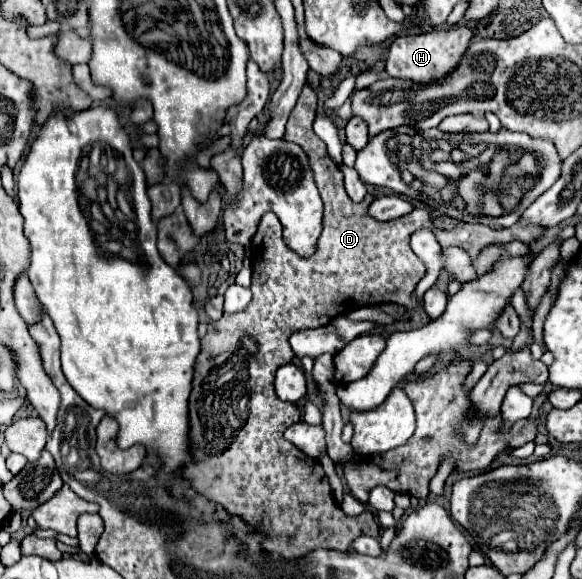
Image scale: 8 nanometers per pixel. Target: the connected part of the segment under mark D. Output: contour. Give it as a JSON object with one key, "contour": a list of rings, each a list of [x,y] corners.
{"contour":[[[306,83],[294,111],[290,113],[286,135],[284,139],[300,145],[304,153],[310,159],[310,167],[314,173],[314,181],[318,185],[320,197],[324,201],[324,231],[318,239],[318,249],[310,259],[302,259],[294,255],[284,239],[282,239],[282,225],[272,213],[264,213],[258,225],[256,235],[252,237],[252,301],[244,311],[238,313],[224,313],[222,319],[212,321],[208,325],[208,333],[202,339],[202,349],[194,363],[194,379],[192,379],[192,391],[188,399],[188,441],[190,441],[190,453],[194,457],[192,463],[178,469],[178,477],[186,479],[190,483],[190,489],[198,495],[204,495],[208,501],[222,505],[230,515],[242,517],[246,523],[252,523],[256,527],[262,527],[266,533],[266,539],[262,541],[262,549],[270,553],[278,553],[284,559],[300,559],[306,553],[314,549],[336,549],[336,551],[348,551],[352,541],[360,535],[378,537],[380,525],[372,517],[372,513],[366,511],[362,517],[348,517],[338,503],[332,499],[330,483],[324,475],[322,465],[318,465],[316,459],[310,459],[302,455],[290,441],[284,439],[286,427],[292,423],[298,423],[302,419],[300,407],[294,403],[280,401],[274,391],[274,373],[280,365],[290,363],[294,357],[294,351],[290,349],[290,335],[304,329],[316,329],[332,323],[332,317],[342,315],[348,311],[348,307],[358,309],[362,305],[376,307],[384,303],[398,303],[408,311],[414,311],[422,307],[422,299],[414,299],[414,289],[418,281],[424,277],[424,263],[416,257],[416,253],[410,249],[410,235],[418,229],[430,229],[438,243],[442,247],[462,247],[466,253],[470,253],[472,261],[480,255],[484,247],[500,245],[508,241],[526,241],[534,243],[542,237],[544,231],[538,231],[538,227],[522,227],[516,223],[514,227],[506,229],[492,229],[478,223],[464,223],[454,227],[452,231],[444,231],[434,227],[432,215],[426,209],[416,209],[408,217],[400,221],[388,221],[380,223],[374,217],[368,215],[368,207],[374,201],[374,195],[368,195],[362,203],[350,201],[350,197],[344,191],[342,185],[342,171],[340,167],[330,159],[326,151],[326,143],[314,135],[312,121],[316,117],[318,99],[312,87]]]}

